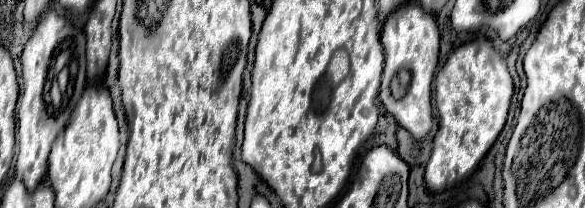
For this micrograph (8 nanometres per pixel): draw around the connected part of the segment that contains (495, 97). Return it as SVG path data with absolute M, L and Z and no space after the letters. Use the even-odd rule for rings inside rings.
M476 38L456 48L434 80L440 128L434 150L426 166L424 180L430 190L442 192L470 176L506 124L510 98L514 92L504 58L494 50L490 38Z

